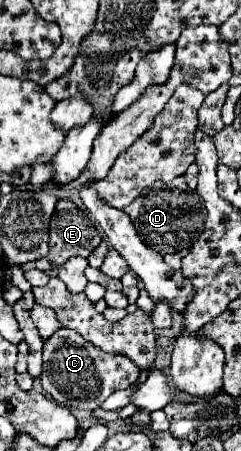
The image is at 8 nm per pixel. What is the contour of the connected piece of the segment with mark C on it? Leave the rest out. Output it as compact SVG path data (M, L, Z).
M60 328L48 342L44 342L44 372L40 378L42 388L52 400L64 404L66 408L100 408L112 392L132 386L138 380L138 374L140 368L136 368L130 358L114 352L102 352L74 330Z

